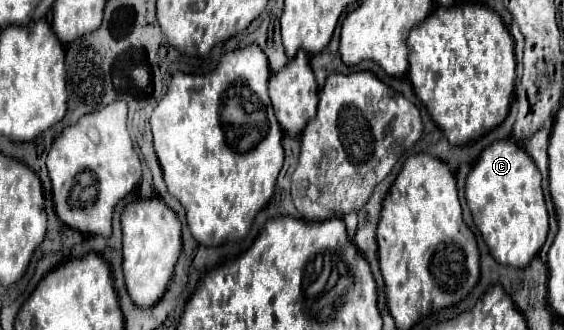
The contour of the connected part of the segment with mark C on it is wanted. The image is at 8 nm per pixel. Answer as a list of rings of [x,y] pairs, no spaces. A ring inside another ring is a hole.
[[[494,141],[478,157],[466,177],[466,203],[482,233],[490,255],[510,267],[526,267],[548,235],[548,211],[542,195],[542,177],[532,157],[516,141]]]

